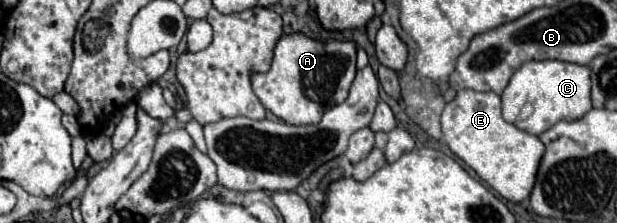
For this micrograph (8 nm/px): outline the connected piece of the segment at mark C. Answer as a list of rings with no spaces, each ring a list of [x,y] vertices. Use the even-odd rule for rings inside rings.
[[[529,61],[521,65],[509,85],[505,87],[501,101],[503,101],[503,119],[513,123],[515,127],[531,133],[541,135],[557,121],[575,121],[581,119],[587,111],[591,111],[591,81],[589,81],[589,67],[565,63],[565,61]],[[525,103],[533,105],[533,113],[525,121],[517,121],[517,115]]]

